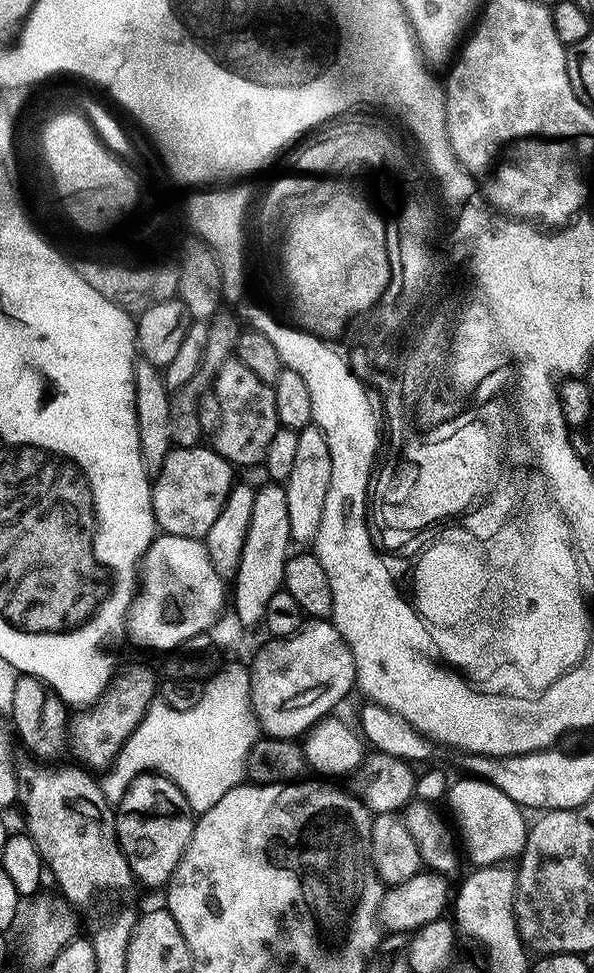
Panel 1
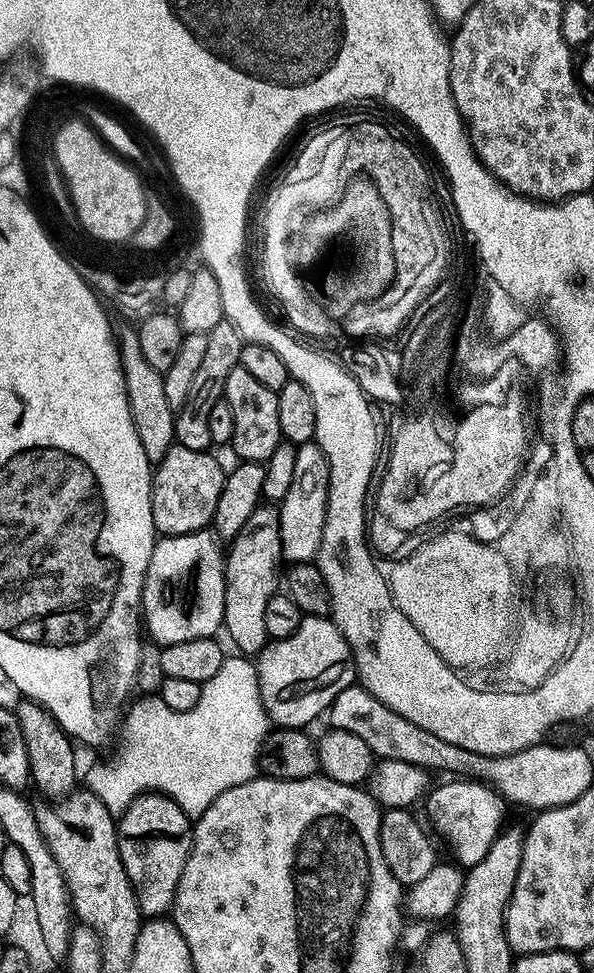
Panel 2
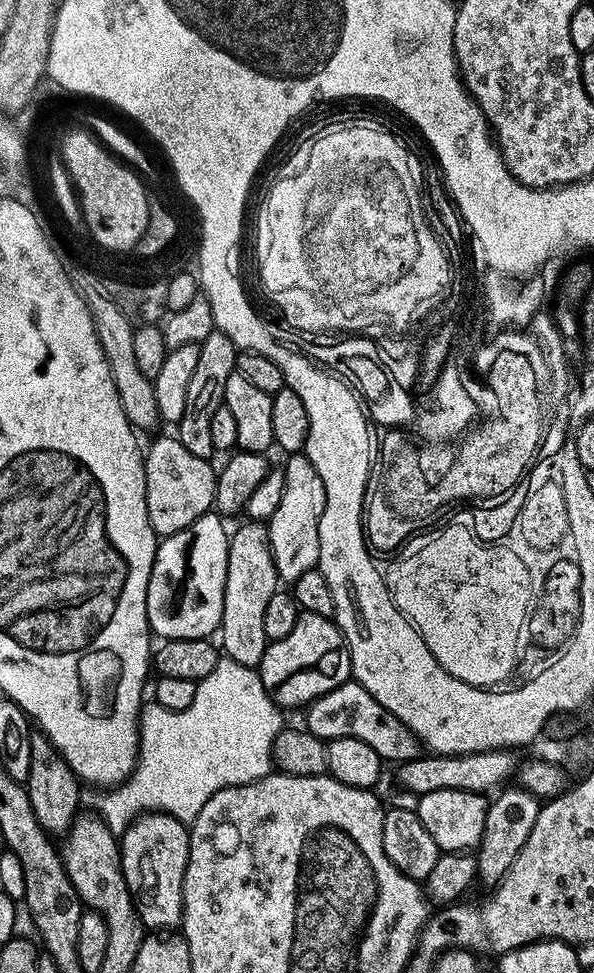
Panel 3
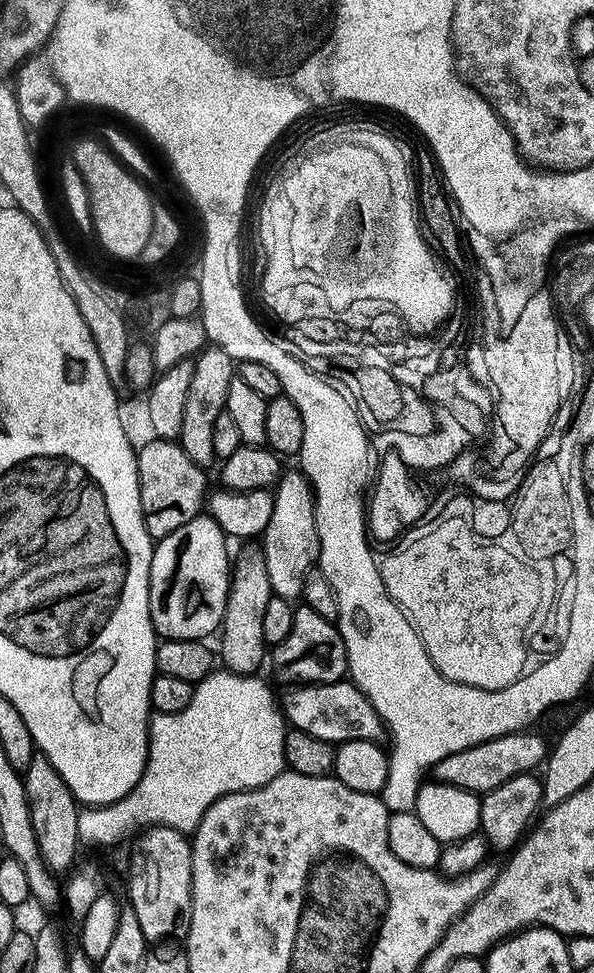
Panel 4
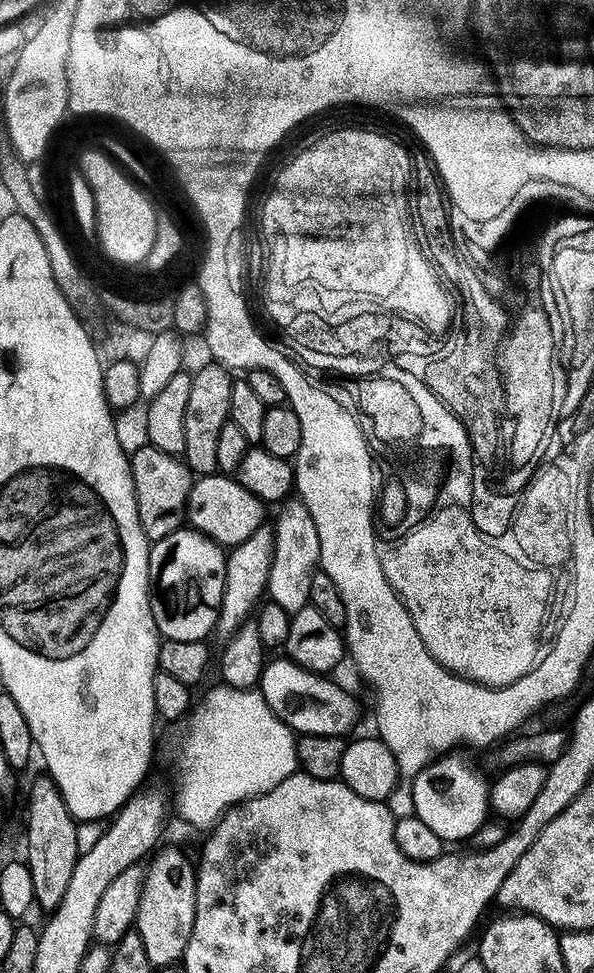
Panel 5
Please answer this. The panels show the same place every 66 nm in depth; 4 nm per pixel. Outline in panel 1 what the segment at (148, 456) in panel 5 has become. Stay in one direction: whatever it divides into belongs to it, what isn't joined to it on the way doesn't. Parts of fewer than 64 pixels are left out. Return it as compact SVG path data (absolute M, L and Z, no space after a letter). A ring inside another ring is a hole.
M211 446L177 447L169 474L158 492L158 520L169 533L187 540L207 541L218 522L232 509L246 488L246 468L234 458L218 454Z

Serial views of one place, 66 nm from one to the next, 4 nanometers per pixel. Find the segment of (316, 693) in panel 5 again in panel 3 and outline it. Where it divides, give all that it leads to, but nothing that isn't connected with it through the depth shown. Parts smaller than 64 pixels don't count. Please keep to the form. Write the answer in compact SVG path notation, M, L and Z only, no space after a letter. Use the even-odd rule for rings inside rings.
M349 682L330 690L330 694L322 694L307 705L307 712L308 731L325 742L338 738L358 738L358 742L366 742L366 746L370 746L370 750L374 750L374 754L378 754L385 763L401 764L421 755L422 742L417 736L361 684Z

